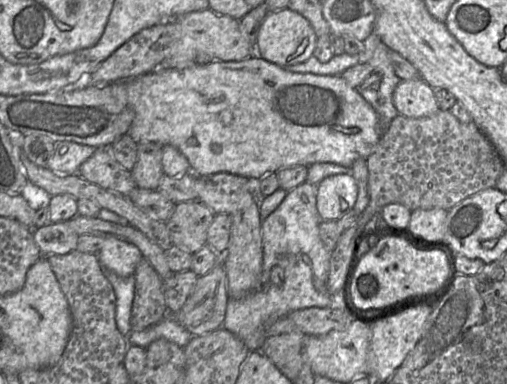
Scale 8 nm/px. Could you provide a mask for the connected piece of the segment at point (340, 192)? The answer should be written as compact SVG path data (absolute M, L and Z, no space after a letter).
M336 174L317 185L317 211L322 221L336 221L353 209L358 184L352 175Z

